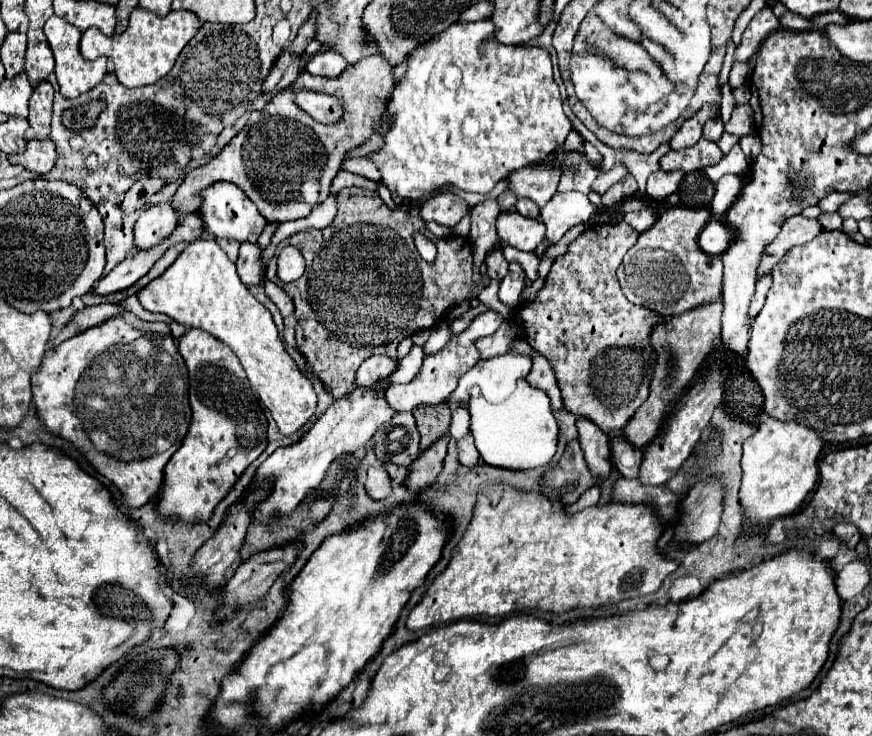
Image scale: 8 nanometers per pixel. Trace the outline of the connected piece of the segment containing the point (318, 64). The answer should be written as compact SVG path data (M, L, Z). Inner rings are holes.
M321 51L317 55L311 57L311 61L307 63L307 71L311 75L319 75L319 77L337 77L347 69L347 61L345 57L341 57L341 53L337 51Z

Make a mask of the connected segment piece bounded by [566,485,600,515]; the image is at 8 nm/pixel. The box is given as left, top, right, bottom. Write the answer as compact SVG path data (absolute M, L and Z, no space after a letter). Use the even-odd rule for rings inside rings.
M594 485L593 487L589 488L576 503L568 506L566 508L566 513L569 515L573 515L587 507L597 504L599 499L600 499L600 486Z

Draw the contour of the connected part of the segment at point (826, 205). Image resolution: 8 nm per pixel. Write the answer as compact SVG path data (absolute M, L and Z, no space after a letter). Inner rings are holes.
M835 191L835 193L829 193L825 199L821 199L821 203L819 203L819 207L823 209L823 213L831 213L831 211L837 211L839 209L839 205L843 205L847 199L851 199L853 197L853 191L847 191L847 193L839 193L839 191Z

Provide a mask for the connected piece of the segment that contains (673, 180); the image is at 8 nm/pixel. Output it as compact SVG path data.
M655 171L649 175L647 179L647 197L653 201L663 201L665 197L669 197L671 193L677 191L677 187L681 185L683 173L681 171Z

